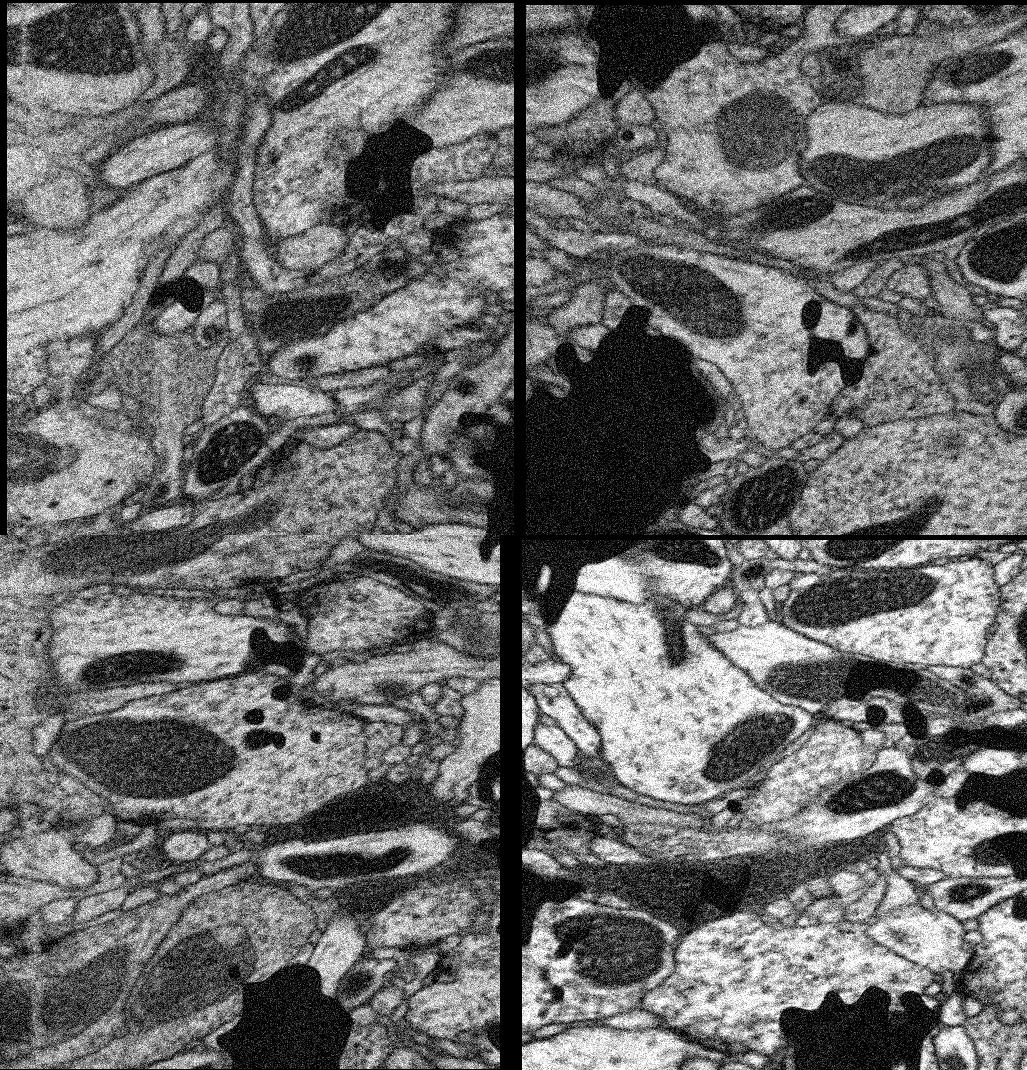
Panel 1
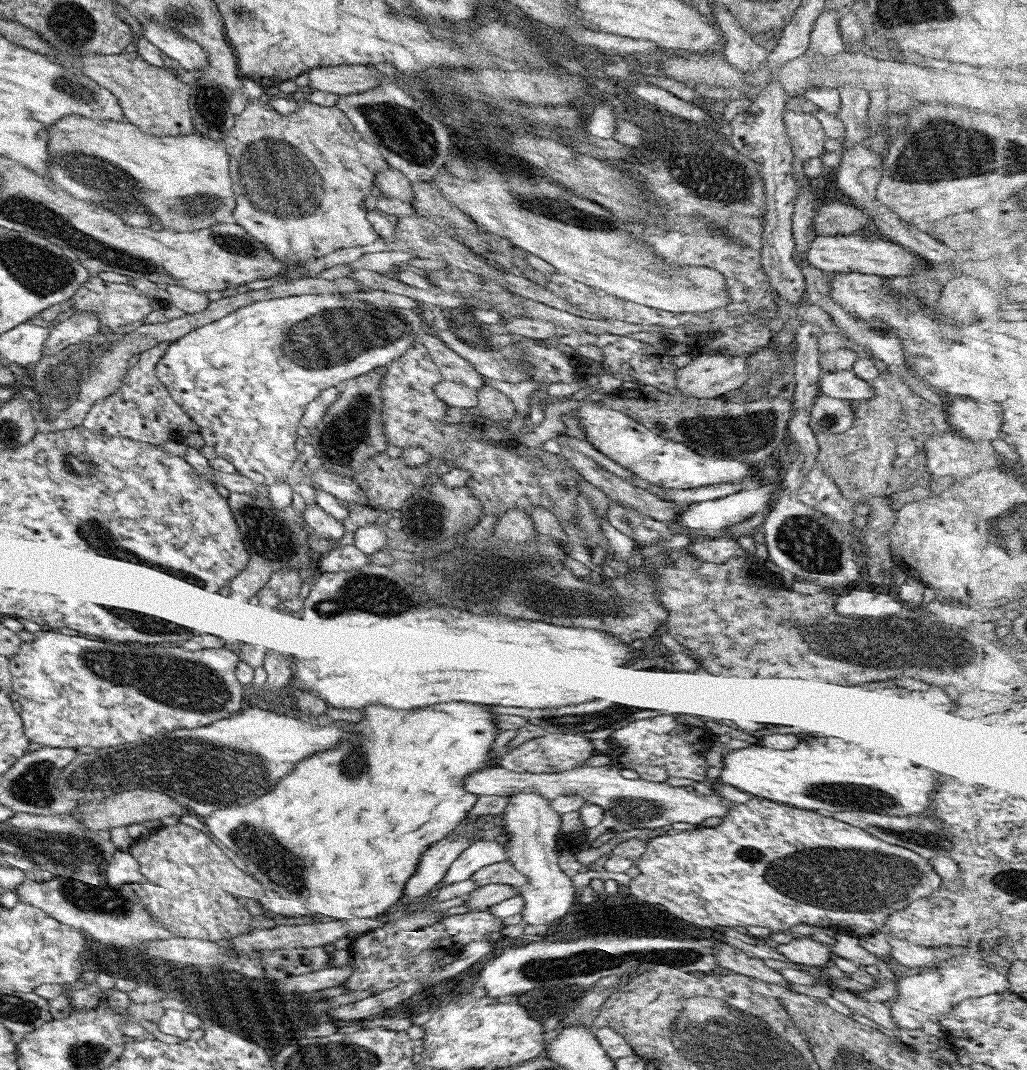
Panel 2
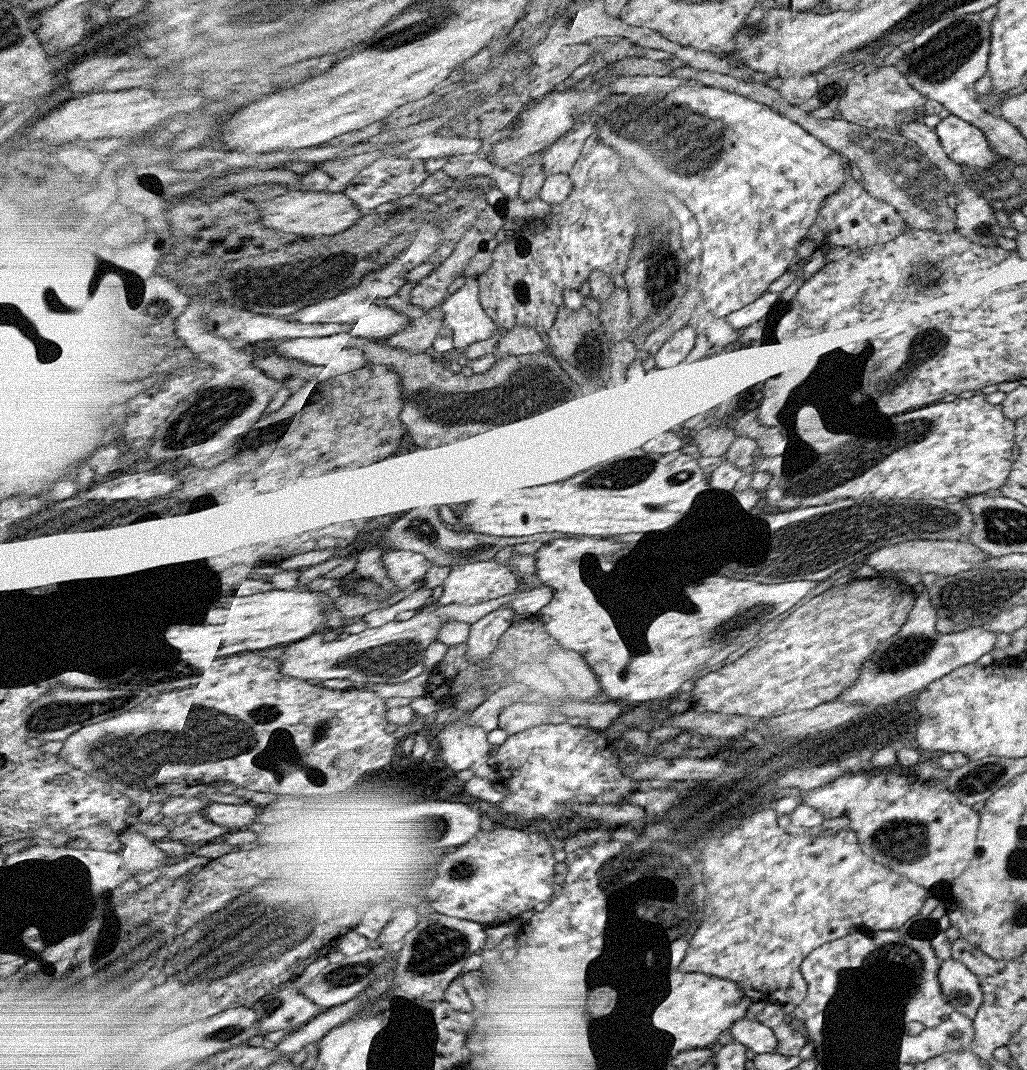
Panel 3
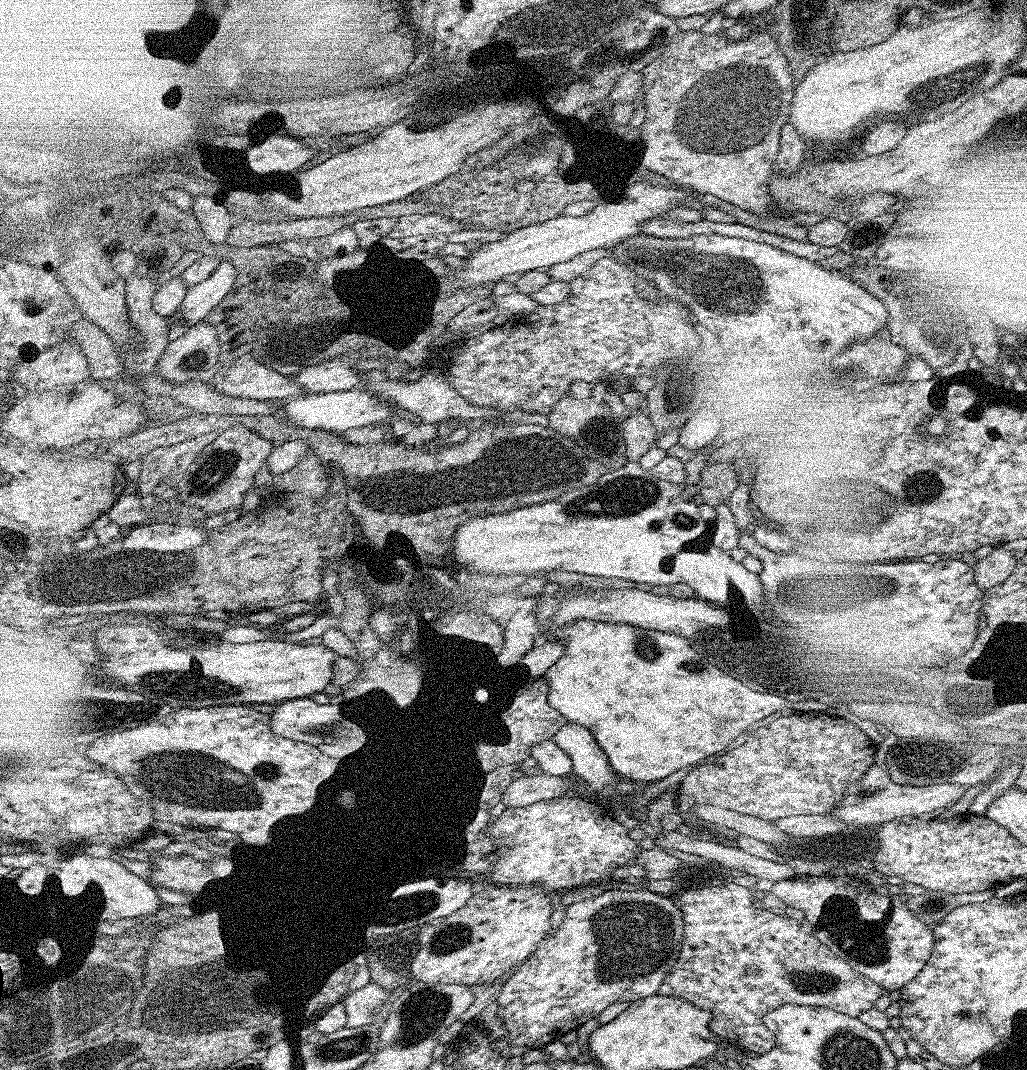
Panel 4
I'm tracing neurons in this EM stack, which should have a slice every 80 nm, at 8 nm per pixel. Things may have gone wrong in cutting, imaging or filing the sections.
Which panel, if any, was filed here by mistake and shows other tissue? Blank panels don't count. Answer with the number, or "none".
none

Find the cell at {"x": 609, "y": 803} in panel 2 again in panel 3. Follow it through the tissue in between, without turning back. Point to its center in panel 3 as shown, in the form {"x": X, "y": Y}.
{"x": 393, "y": 652}

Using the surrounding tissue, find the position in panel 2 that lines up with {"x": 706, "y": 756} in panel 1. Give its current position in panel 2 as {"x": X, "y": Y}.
{"x": 314, "y": 873}

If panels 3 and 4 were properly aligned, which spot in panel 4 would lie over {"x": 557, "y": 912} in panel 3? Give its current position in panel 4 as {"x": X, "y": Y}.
{"x": 544, "y": 956}

